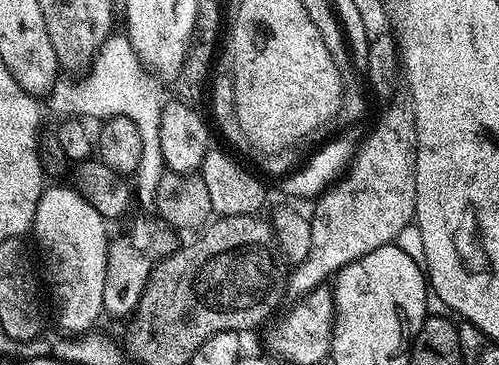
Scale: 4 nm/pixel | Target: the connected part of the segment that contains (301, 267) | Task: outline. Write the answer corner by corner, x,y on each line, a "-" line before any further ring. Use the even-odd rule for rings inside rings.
408,104
393,105
378,119
365,141
363,137
358,144
343,176
316,198
314,205
317,206
309,217
311,255
288,270
290,298
306,297
340,273
347,263
379,247
394,244
403,227
414,224
416,162
417,128
412,108

